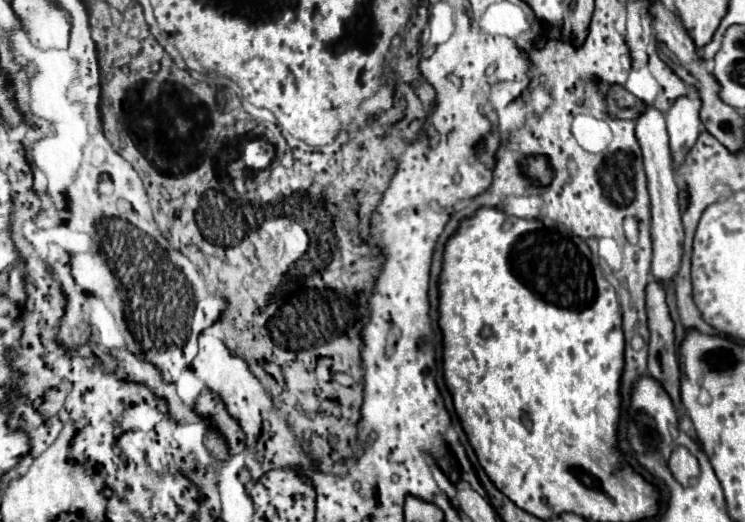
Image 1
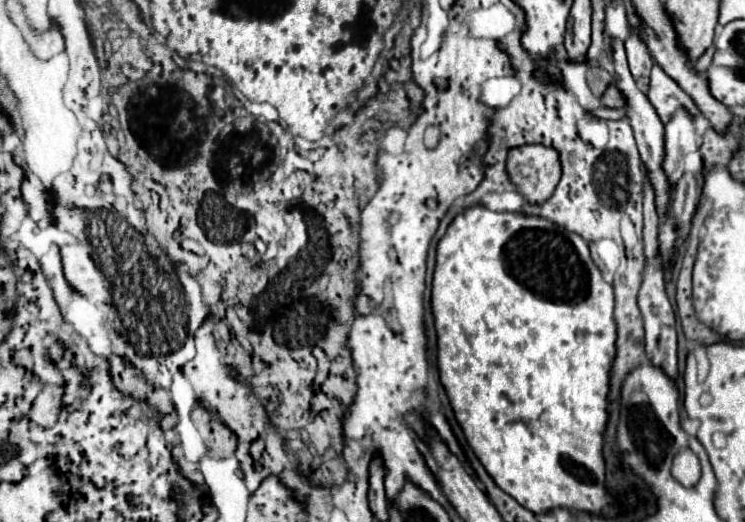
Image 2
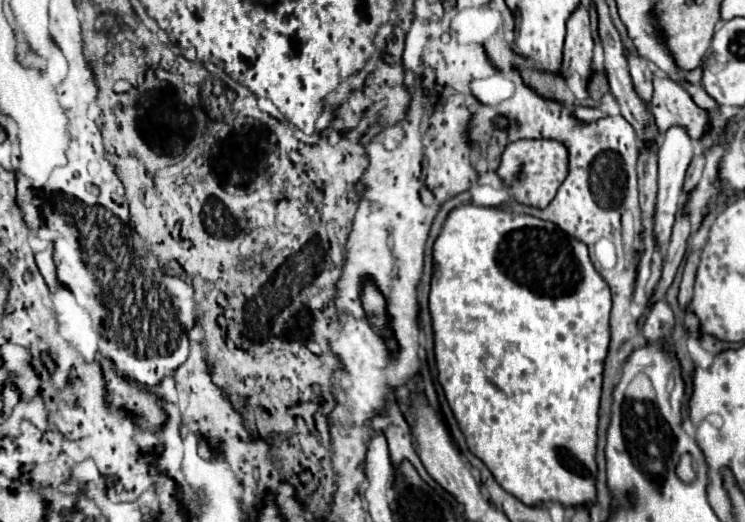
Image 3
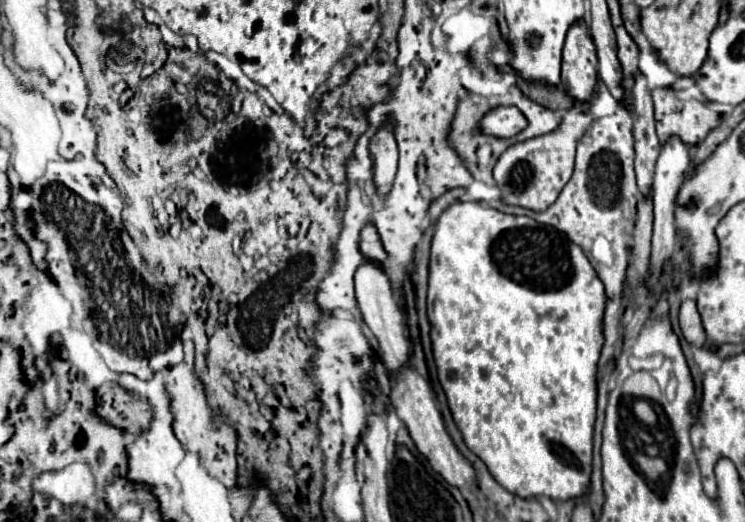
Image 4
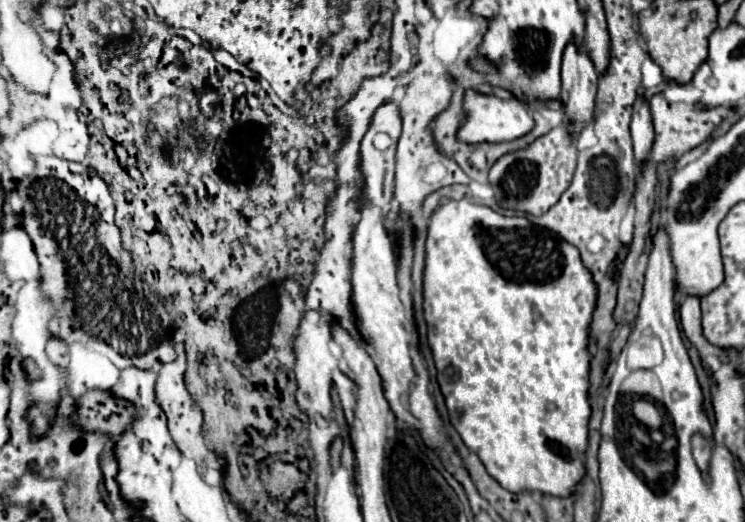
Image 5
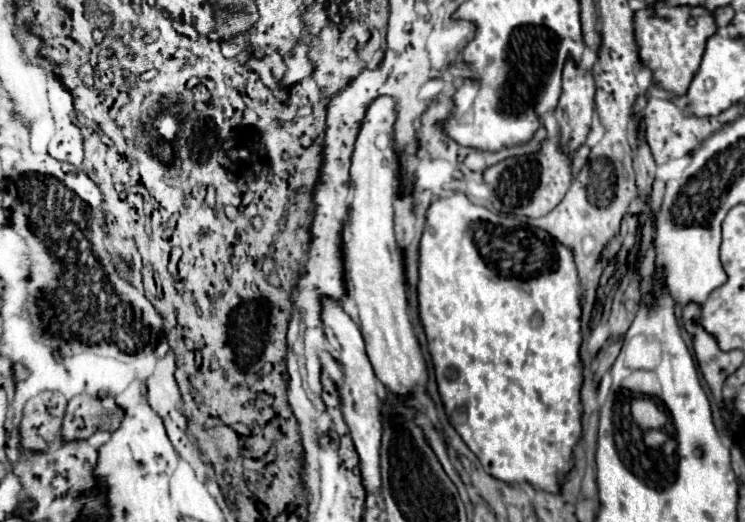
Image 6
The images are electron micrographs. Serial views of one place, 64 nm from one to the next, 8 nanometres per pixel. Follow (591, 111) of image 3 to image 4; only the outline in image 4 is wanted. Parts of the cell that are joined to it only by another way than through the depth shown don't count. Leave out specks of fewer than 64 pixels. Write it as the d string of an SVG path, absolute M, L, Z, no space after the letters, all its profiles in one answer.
M570 108L562 124L544 136L518 142L510 146L500 160L494 166L494 182L500 188L502 196L500 200L510 206L522 206L534 212L544 212L548 206L552 206L562 192L562 188L568 184L574 172L574 156L576 156L576 144L582 138L584 130L590 126L594 116L590 112L582 112L580 108Z

